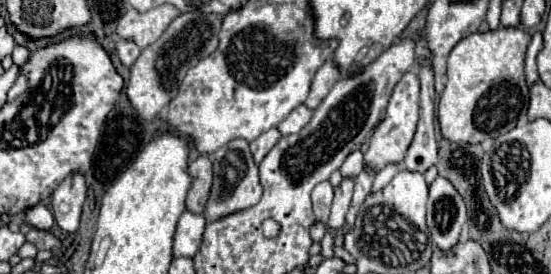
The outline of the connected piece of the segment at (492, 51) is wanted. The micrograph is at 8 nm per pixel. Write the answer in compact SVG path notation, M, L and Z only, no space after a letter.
M501 27L497 31L473 33L461 39L447 59L447 83L445 91L439 99L437 119L441 127L441 135L453 143L483 143L485 139L497 139L501 133L511 131L517 123L527 121L527 105L529 105L529 87L525 83L523 65L525 53L531 43L531 35L521 27Z

